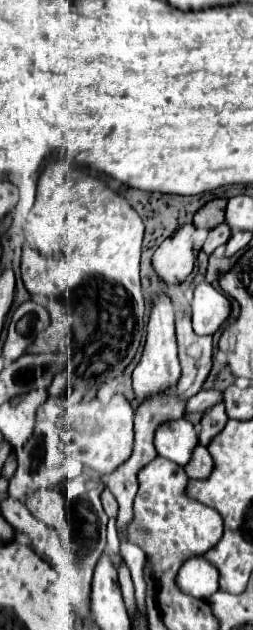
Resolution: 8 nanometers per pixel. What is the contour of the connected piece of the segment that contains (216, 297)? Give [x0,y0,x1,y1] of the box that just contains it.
[192,281,230,335]

